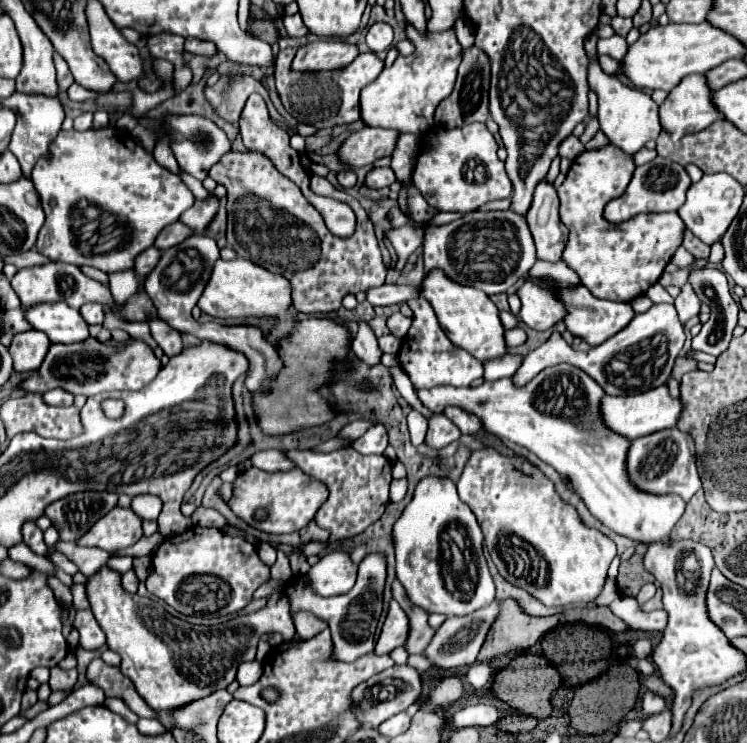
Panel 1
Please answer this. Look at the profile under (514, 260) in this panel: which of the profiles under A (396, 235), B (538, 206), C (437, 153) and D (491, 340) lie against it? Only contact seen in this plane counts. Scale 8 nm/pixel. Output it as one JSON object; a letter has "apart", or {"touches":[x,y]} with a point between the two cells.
{"A":{"touches":[421,238]},"B":{"touches":[531,237]},"C":{"touches":[471,210]},"D":{"touches":[455,280]}}

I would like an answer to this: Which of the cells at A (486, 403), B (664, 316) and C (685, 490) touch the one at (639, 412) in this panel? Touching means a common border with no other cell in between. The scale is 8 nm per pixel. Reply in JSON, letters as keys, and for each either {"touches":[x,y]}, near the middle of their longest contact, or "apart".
{"A":{"touches":[606,427]},"B":{"touches":[634,393]},"C":{"touches":[652,432]}}

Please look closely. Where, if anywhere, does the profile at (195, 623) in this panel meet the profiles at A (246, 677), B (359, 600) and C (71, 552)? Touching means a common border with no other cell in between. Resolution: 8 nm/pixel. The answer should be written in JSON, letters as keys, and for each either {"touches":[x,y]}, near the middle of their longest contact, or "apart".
{"A":{"touches":[239,664]},"B":{"touches":[288,603]},"C":{"touches":[97,570]}}

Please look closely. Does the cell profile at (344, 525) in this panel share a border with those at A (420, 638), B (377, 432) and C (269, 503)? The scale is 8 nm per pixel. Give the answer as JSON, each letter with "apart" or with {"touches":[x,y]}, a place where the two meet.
{"A":"apart","B":{"touches":[365,454]},"C":{"touches":[318,482]}}

